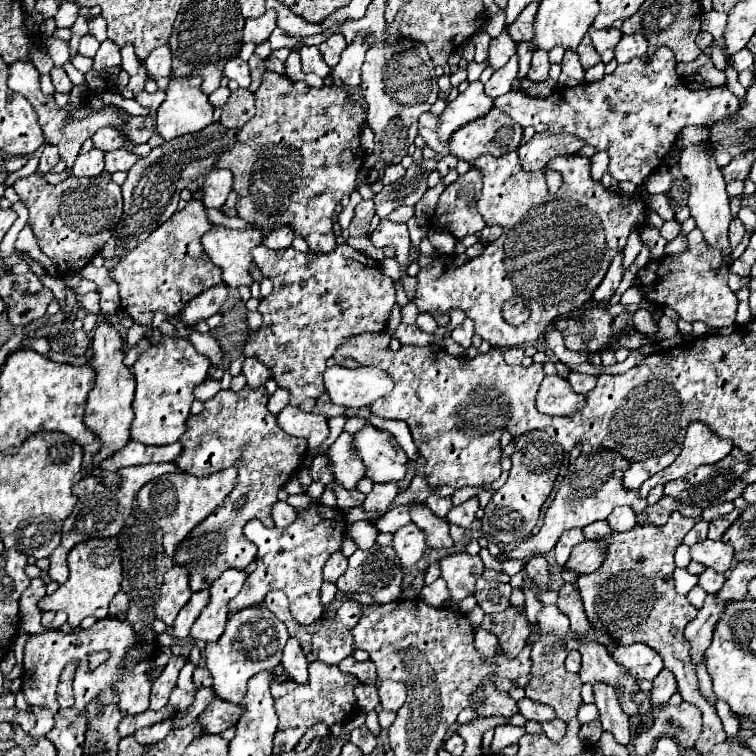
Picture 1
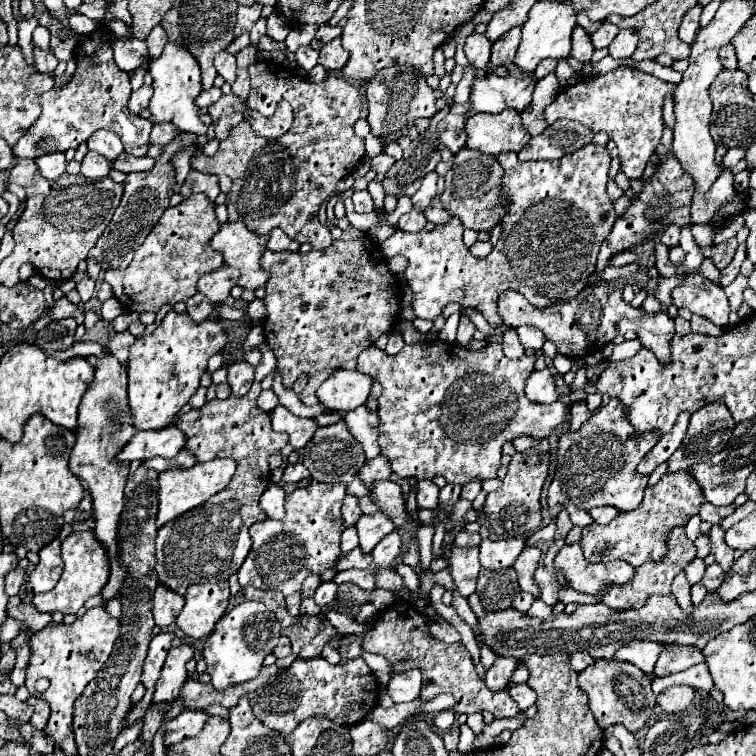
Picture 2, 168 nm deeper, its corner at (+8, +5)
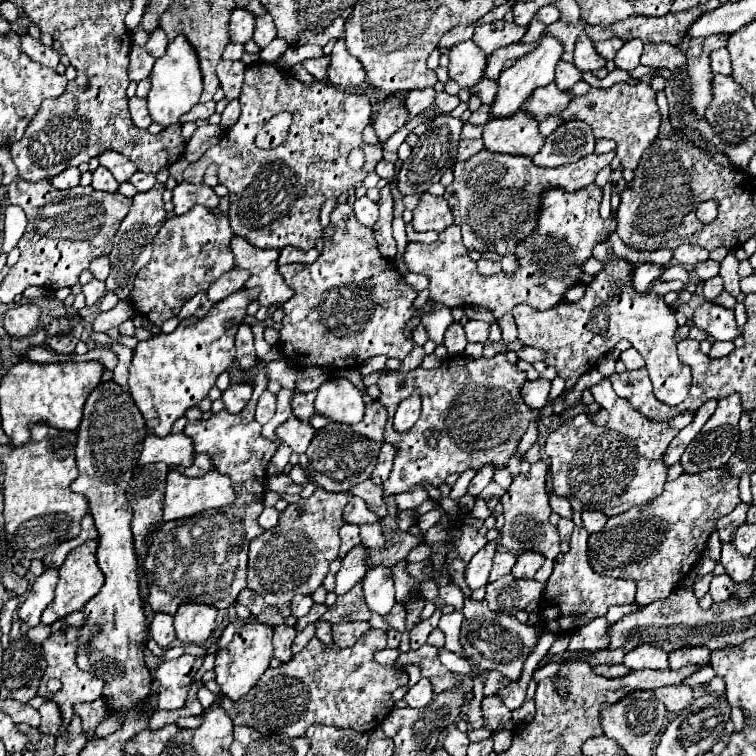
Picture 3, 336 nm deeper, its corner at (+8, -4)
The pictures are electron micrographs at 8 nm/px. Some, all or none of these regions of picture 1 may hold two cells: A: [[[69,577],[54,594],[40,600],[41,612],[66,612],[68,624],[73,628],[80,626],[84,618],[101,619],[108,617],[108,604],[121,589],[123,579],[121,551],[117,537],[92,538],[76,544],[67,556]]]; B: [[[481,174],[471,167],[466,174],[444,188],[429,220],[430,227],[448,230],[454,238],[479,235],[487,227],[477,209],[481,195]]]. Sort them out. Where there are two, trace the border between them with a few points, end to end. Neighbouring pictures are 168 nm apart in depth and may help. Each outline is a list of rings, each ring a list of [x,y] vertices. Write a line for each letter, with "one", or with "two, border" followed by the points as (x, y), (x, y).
A: one
B: one

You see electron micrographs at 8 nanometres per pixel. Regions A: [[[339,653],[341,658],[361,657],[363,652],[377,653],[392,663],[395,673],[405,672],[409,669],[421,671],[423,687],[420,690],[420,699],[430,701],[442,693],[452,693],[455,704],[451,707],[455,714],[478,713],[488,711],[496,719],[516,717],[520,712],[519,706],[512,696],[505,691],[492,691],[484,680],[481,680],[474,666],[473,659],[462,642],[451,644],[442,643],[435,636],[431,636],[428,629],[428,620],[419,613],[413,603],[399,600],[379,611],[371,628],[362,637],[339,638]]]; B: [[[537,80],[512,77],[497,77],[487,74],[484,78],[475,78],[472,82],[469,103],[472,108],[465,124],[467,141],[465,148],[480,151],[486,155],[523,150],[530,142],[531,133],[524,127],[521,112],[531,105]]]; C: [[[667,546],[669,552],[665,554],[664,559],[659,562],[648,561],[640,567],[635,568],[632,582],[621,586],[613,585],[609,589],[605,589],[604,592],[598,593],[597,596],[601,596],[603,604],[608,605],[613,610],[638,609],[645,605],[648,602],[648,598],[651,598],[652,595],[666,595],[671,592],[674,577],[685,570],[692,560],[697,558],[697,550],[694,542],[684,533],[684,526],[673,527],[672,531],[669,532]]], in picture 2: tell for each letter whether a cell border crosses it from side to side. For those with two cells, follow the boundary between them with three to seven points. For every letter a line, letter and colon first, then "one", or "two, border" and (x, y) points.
A: one
B: two, border (520, 112), (511, 108), (505, 108), (497, 113), (476, 113), (469, 116)
C: one

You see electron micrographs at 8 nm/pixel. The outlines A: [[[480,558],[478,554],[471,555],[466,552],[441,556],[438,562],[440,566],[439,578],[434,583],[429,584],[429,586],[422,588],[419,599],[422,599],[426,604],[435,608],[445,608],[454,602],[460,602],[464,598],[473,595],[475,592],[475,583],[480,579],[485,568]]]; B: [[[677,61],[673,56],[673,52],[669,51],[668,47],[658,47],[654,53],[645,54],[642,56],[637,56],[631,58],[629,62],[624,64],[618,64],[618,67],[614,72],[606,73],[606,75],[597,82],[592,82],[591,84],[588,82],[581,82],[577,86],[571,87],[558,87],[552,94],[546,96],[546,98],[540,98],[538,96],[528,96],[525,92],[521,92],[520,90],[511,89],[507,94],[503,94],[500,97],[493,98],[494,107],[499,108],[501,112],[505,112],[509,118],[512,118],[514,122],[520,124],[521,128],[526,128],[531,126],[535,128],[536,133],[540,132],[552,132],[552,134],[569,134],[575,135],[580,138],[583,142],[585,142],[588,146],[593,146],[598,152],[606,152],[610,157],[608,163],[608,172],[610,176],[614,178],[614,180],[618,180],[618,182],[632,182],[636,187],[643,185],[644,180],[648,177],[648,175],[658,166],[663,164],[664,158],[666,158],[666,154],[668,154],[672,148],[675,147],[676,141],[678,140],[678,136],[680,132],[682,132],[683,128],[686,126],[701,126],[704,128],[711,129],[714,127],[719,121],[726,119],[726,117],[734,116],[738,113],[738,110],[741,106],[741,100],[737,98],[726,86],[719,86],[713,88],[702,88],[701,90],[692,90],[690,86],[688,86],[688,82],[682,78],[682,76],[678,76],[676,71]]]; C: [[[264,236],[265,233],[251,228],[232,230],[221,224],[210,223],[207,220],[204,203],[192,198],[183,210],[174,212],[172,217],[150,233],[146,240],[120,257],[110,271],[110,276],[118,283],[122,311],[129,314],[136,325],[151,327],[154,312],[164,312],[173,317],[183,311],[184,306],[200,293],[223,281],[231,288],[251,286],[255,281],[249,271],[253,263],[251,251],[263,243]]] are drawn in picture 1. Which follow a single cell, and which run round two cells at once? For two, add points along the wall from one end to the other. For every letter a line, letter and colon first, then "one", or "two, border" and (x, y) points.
A: two, border (439, 577), (444, 581), (453, 602)
B: one
C: two, border (213, 224), (201, 236), (200, 242), (207, 256), (221, 271), (221, 278), (223, 280)

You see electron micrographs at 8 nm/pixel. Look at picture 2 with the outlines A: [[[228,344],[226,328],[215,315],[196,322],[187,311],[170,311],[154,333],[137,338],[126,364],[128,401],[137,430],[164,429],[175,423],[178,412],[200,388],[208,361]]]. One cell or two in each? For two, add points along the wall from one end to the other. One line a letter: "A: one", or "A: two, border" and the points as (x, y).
A: one

